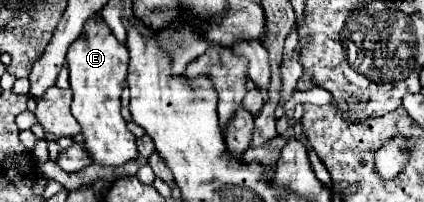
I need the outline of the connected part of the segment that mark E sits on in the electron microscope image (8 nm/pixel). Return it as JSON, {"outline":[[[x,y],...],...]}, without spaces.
{"outline":[[[91,19],[85,23],[83,35],[69,47],[67,67],[73,91],[71,113],[83,129],[83,147],[89,153],[93,165],[121,167],[129,161],[135,161],[137,157],[135,135],[125,127],[125,119],[121,117],[121,89],[125,85],[127,63],[127,47],[119,45],[119,41],[111,37],[105,23],[95,25]]]}

